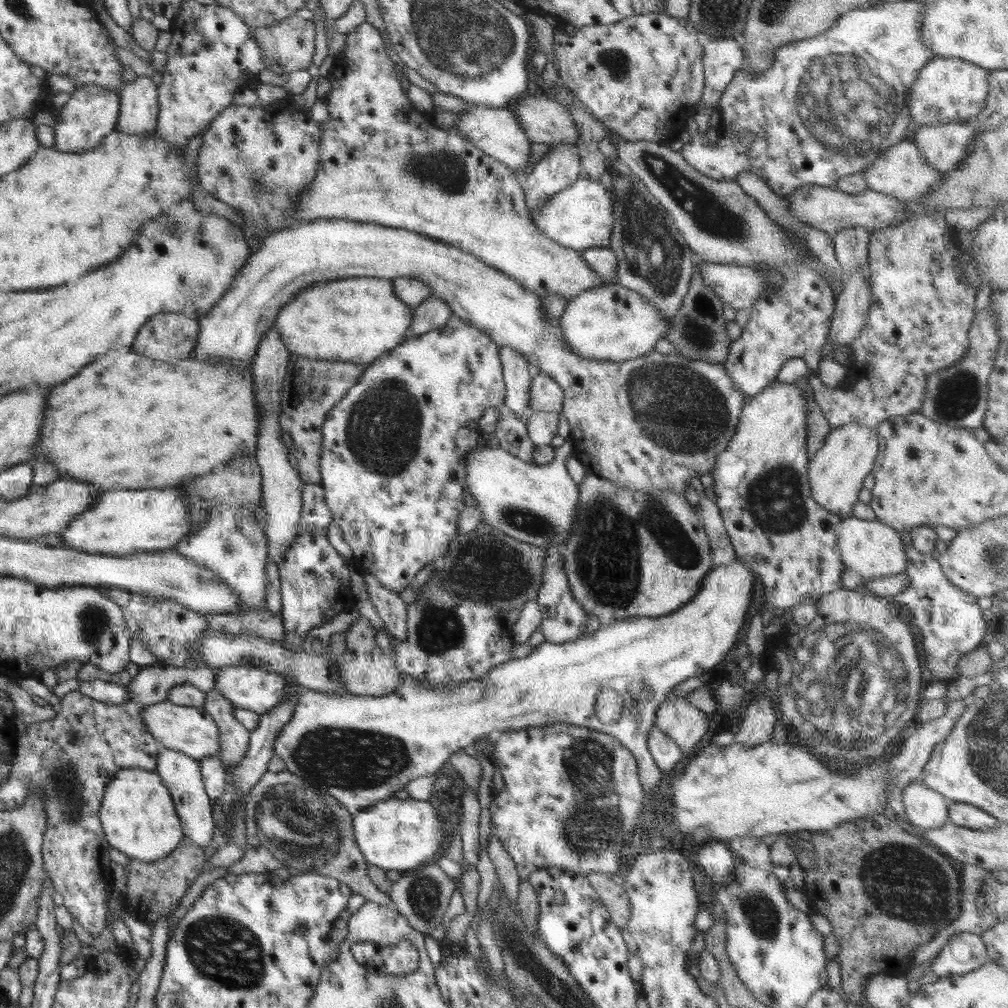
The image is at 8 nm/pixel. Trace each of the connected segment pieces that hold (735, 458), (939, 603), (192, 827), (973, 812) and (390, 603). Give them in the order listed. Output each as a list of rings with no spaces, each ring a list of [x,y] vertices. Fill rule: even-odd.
[[[778,382],[764,388],[760,394],[745,403],[736,426],[736,434],[715,458],[710,471],[714,478],[716,505],[720,509],[723,523],[730,537],[737,558],[748,563],[764,583],[766,602],[778,608],[794,608],[804,604],[806,596],[818,602],[826,593],[842,589],[842,571],[845,570],[837,548],[837,532],[842,518],[822,509],[812,499],[807,466],[808,425],[806,425],[806,395],[798,382]]]
[[[912,545],[905,546],[906,568],[909,585],[890,600],[898,603],[922,634],[922,648],[926,656],[923,666],[927,668],[931,680],[954,680],[959,658],[980,648],[987,629],[978,598],[954,586],[942,572],[940,563],[931,553],[916,552]]]
[[[160,747],[154,771],[158,773],[158,776],[163,780],[164,786],[170,791],[184,837],[202,851],[206,850],[206,847],[212,843],[216,826],[211,811],[211,798],[205,789],[199,760],[177,750]]]
[[[949,802],[947,820],[964,828],[982,830],[991,829],[1000,823],[997,818],[974,805],[961,802]]]
[[[364,575],[366,592],[376,608],[378,616],[382,618],[386,633],[392,641],[404,641],[407,632],[407,602],[404,602],[397,593],[388,590],[375,576]]]

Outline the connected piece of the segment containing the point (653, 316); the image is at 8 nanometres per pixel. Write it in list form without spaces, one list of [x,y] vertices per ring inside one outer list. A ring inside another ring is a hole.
[[[617,282],[589,288],[571,298],[558,323],[562,331],[563,342],[574,355],[611,362],[623,362],[652,352],[652,347],[660,338],[665,337],[670,326],[670,320],[663,318],[659,310],[644,300],[641,294]]]

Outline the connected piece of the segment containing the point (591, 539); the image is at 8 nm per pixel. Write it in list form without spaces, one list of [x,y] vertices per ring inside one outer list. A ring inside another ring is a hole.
[[[587,472],[583,483],[578,485],[580,491],[580,502],[576,511],[575,521],[572,530],[569,532],[568,538],[565,540],[564,548],[564,572],[568,570],[567,581],[569,582],[573,597],[580,603],[584,609],[588,620],[594,626],[608,626],[616,620],[632,619],[640,616],[660,617],[677,611],[682,605],[685,605],[699,590],[704,575],[716,567],[710,560],[708,535],[703,527],[703,522],[699,520],[698,514],[693,511],[687,500],[680,494],[672,494],[672,492],[656,491],[654,494],[646,494],[646,492],[638,492],[620,488],[613,482],[606,480],[604,477],[596,473]]]

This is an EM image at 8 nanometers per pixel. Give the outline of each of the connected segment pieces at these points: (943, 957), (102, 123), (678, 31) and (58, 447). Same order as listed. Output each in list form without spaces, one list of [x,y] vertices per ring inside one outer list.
[[[978,934],[953,935],[931,961],[929,972],[938,977],[965,974],[990,962],[987,948]]]
[[[91,84],[82,85],[72,94],[63,109],[56,115],[54,134],[56,142],[53,148],[60,152],[82,153],[94,149],[101,141],[116,129],[120,117],[121,100],[116,91]]]
[[[643,12],[632,18],[626,18],[621,22],[614,22],[612,25],[604,26],[584,26],[582,28],[576,28],[574,36],[564,32],[560,28],[556,30],[554,35],[554,56],[558,60],[556,65],[557,72],[559,73],[559,82],[564,84],[570,90],[573,90],[575,97],[584,103],[584,106],[589,108],[591,114],[596,120],[602,122],[602,124],[614,131],[617,135],[620,135],[626,140],[640,140],[657,142],[661,144],[671,144],[676,141],[676,138],[686,130],[686,123],[690,117],[698,109],[698,104],[701,102],[701,96],[703,95],[704,86],[704,69],[702,49],[698,43],[698,32],[694,26],[689,22],[687,18],[668,17],[664,14],[650,14]]]
[[[133,349],[122,355],[117,353],[106,354],[92,362],[91,365],[84,366],[79,374],[65,381],[62,385],[54,387],[50,396],[48,396],[47,408],[44,409],[44,412],[46,420],[44,421],[43,433],[40,434],[33,455],[27,460],[27,463],[33,465],[37,460],[37,456],[45,456],[56,469],[59,477],[83,480],[89,482],[92,487],[104,492],[176,487],[184,479],[208,474],[214,469],[221,469],[226,463],[229,463],[229,460],[238,455],[250,455],[255,458],[256,437],[260,432],[259,404],[256,403],[256,393],[254,393],[252,365],[244,367],[244,369],[232,369],[228,365],[220,364],[208,365],[196,359],[194,354],[190,354],[186,359],[174,363],[148,359],[134,353]]]

